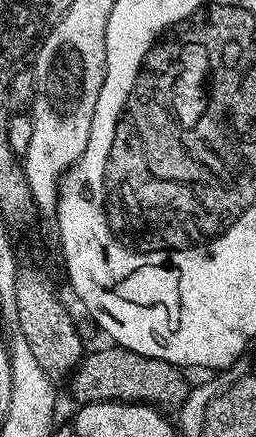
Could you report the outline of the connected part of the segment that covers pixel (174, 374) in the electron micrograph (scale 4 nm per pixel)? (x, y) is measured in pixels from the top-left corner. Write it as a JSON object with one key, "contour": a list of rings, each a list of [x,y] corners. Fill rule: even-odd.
{"contour":[[[108,346],[90,350],[73,368],[68,380],[69,391],[78,399],[78,404],[145,403],[162,413],[176,413],[183,401],[187,401],[191,383],[185,380],[186,372],[176,363],[140,355],[126,347]]]}

